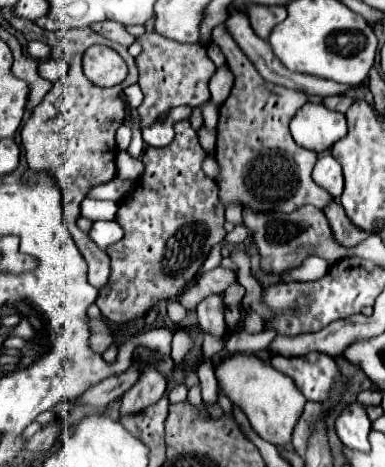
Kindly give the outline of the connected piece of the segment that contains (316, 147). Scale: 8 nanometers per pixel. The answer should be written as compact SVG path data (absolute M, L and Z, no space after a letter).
M306 103L292 117L290 133L302 147L322 153L346 135L346 117L344 113L332 111L326 105Z

